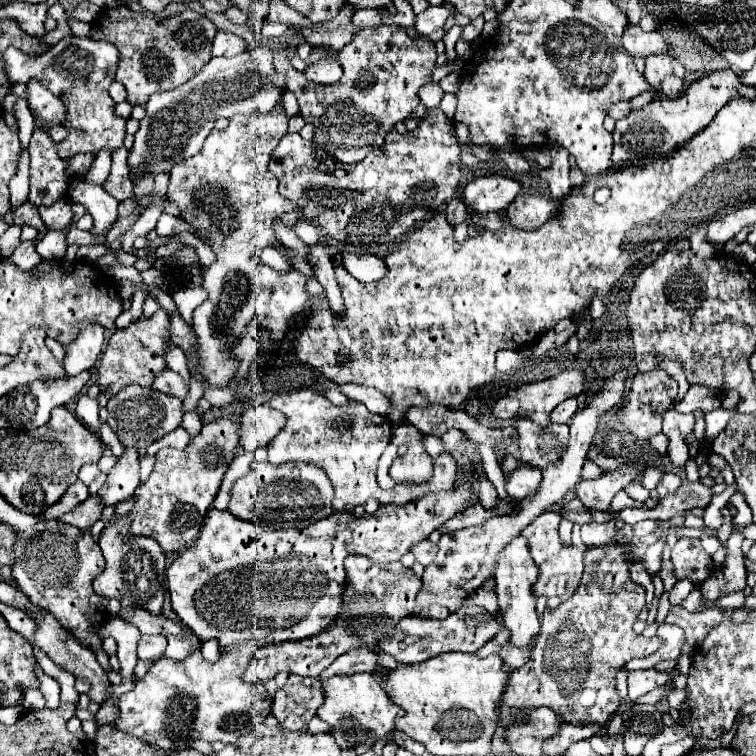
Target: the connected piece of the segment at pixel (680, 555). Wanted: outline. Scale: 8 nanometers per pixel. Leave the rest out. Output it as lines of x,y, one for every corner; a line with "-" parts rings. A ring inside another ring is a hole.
683,537
671,551
671,561
677,579
691,579
695,585
709,577
709,563
711,557
701,547
699,539

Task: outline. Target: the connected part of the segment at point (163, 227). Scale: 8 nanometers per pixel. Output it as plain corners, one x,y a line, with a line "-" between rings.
161,215
159,221
157,221
157,235
161,237
173,237
177,233
183,233
183,231
193,231
189,223
185,223
181,217
175,217
175,215

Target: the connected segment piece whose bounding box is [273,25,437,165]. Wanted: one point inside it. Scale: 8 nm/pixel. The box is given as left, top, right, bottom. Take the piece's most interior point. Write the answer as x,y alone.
383,68

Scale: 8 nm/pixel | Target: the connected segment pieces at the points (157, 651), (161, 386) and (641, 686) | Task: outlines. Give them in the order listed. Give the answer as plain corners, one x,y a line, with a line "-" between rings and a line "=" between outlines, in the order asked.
143,635
137,645
137,659
157,661
167,649
167,639
163,635
=
163,371
159,377
157,377
157,383
153,383
155,389
167,393
167,395
173,395
173,397
179,397
179,399
185,399
187,393
189,393
189,383
183,381
183,377
175,371
=
647,669
647,671
635,671
629,673
629,699
635,701
641,695
649,693
655,687
661,687
665,683
671,681
671,675
665,673
657,673
655,669

